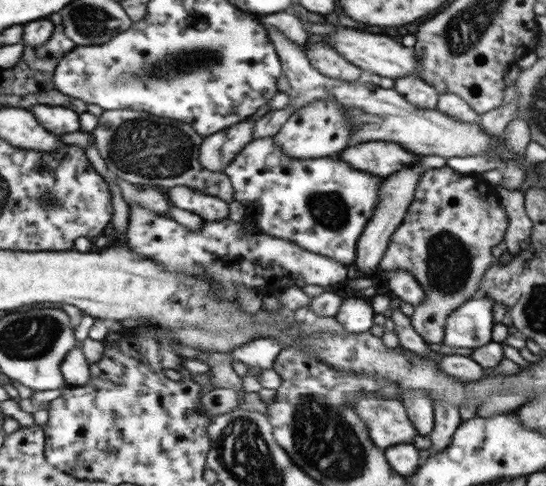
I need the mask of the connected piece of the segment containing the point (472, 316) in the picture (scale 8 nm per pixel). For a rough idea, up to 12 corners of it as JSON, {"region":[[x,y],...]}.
{"region":[[489,295],[466,300],[447,317],[443,344],[492,342]]}

